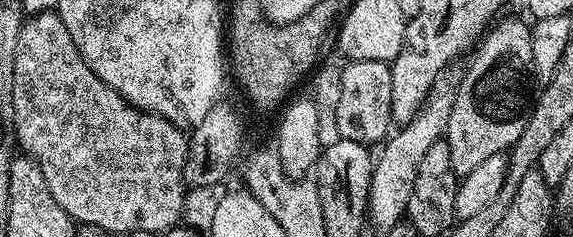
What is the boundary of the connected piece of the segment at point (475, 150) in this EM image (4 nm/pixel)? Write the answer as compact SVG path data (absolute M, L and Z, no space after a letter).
M513 18L510 22L499 23L497 31L482 44L477 59L470 64L461 87L459 85L456 87L456 98L451 108L449 123L445 126L444 137L449 144L453 170L459 176L470 174L474 168L479 168L479 164L483 164L483 160L488 160L491 156L510 151L522 135L534 103L531 94L529 96L529 86L525 83L528 78L531 78L532 43L533 32L528 21L525 23Z

